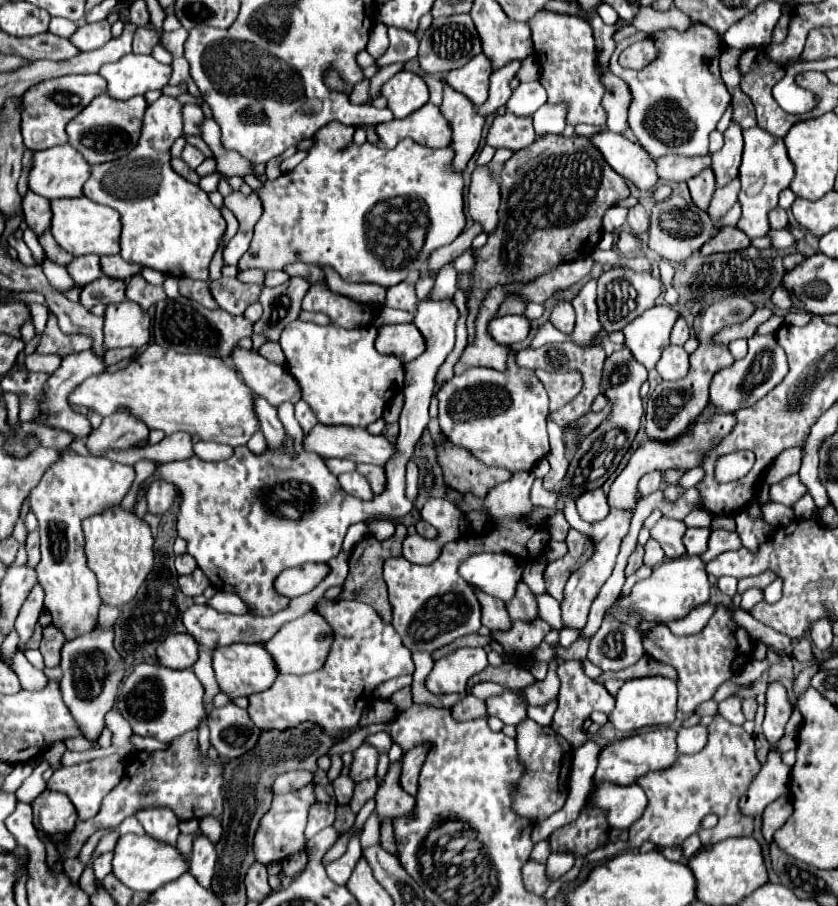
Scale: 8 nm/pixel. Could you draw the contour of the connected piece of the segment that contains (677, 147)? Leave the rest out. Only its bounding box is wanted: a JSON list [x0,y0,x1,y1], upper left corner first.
[609,24,731,156]

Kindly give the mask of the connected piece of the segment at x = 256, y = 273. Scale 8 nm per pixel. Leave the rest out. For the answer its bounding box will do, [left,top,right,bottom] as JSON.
[237,270,265,286]

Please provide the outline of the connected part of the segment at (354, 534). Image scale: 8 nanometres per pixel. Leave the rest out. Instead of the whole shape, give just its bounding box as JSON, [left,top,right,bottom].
[343,522,367,554]

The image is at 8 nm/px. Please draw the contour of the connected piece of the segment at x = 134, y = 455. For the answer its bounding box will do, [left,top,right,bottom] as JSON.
[107,434,193,464]

